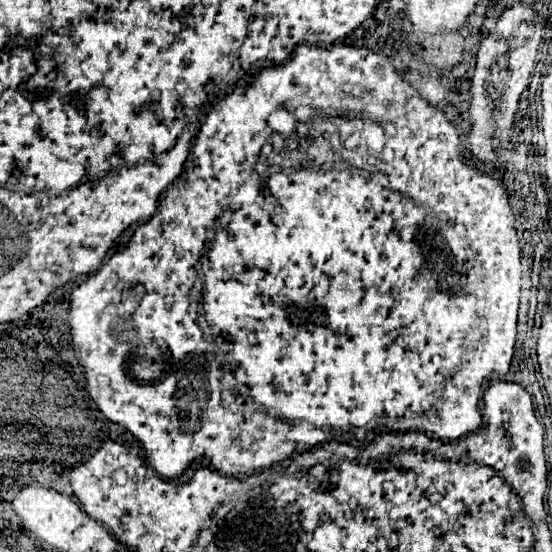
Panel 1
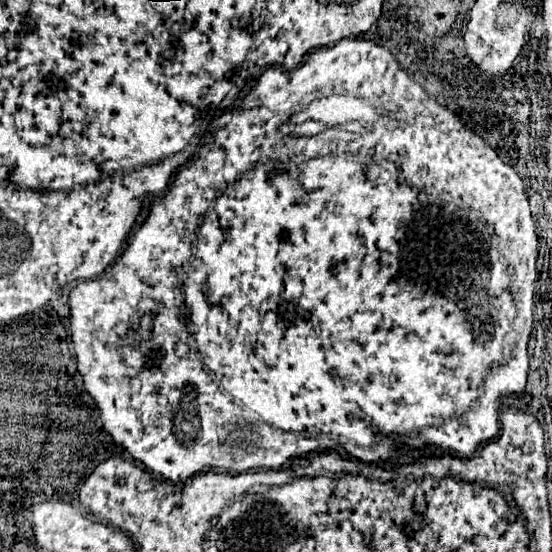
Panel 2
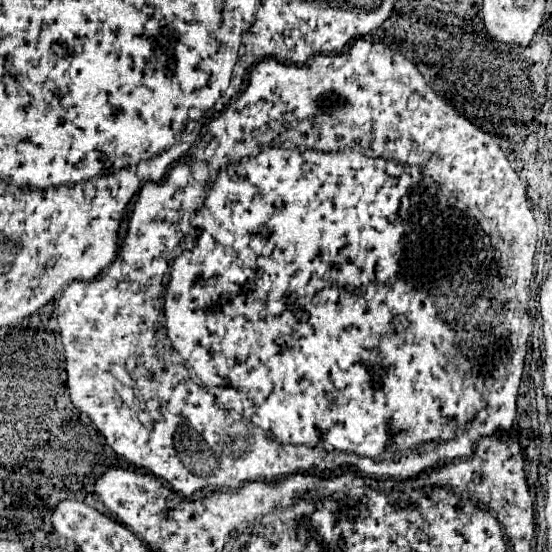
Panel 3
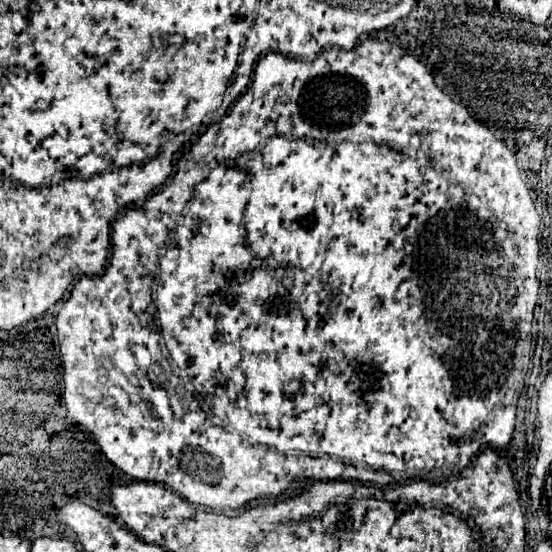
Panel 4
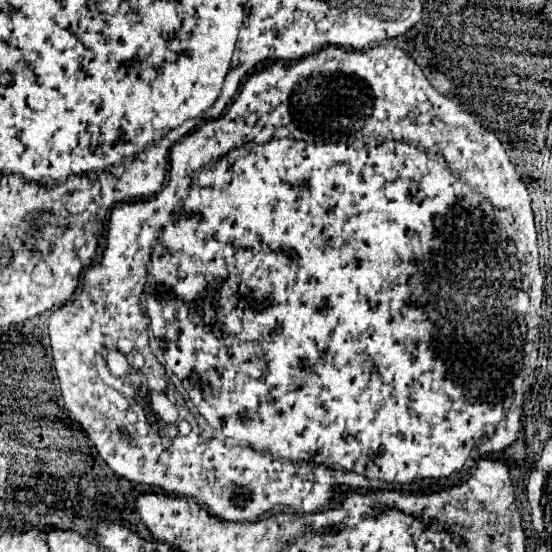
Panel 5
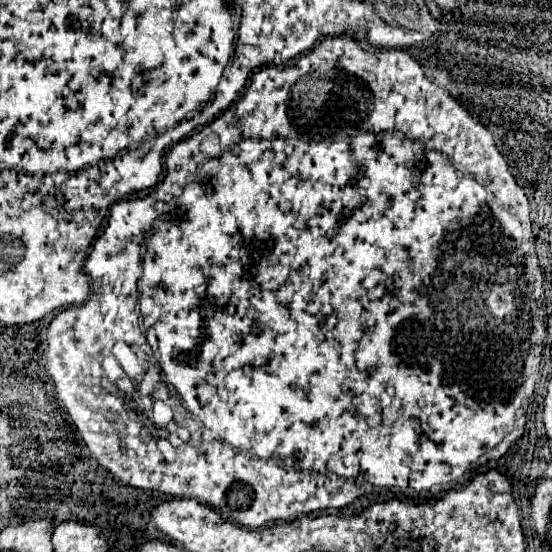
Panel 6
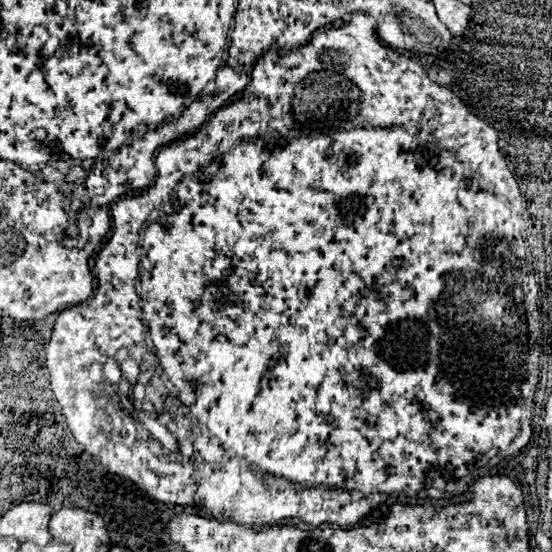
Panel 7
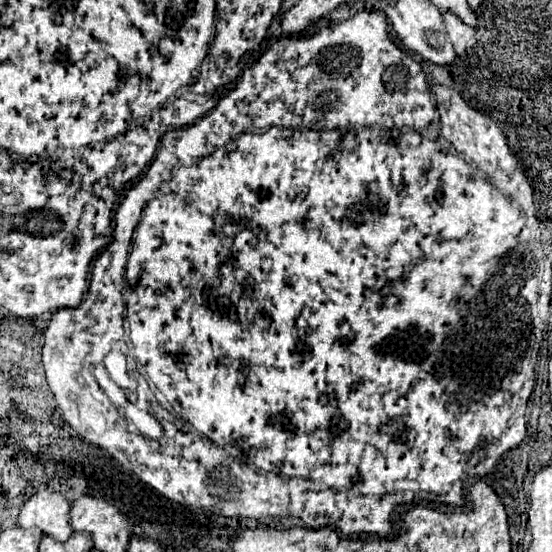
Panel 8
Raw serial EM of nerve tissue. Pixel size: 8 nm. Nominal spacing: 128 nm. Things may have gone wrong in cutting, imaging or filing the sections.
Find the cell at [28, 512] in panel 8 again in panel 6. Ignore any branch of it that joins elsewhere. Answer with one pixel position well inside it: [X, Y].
[35, 537]

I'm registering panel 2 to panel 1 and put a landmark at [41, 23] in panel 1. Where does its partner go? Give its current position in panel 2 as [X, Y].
[38, 11]

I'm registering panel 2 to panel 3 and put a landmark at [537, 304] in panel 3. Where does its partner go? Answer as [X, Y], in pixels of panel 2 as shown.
[544, 300]

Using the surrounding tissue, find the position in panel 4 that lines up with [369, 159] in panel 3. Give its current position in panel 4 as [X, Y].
[371, 157]

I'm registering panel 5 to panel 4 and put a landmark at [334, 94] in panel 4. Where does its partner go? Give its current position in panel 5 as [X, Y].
[335, 97]

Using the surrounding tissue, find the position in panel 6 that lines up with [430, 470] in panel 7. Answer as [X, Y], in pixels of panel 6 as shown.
[429, 473]

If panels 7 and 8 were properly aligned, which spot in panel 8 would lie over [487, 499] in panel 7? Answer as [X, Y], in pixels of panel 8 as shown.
[474, 498]

